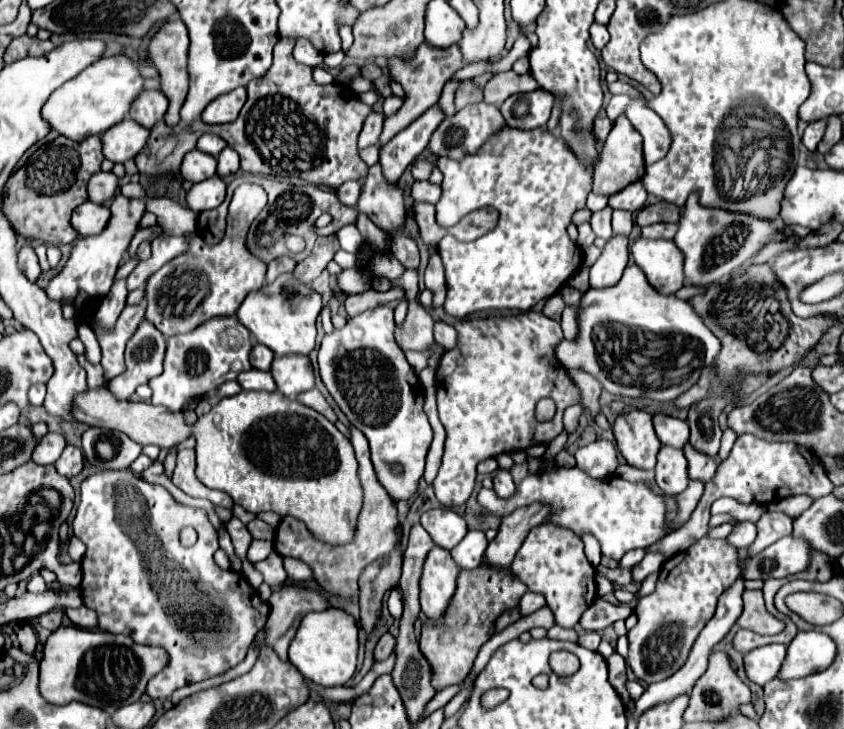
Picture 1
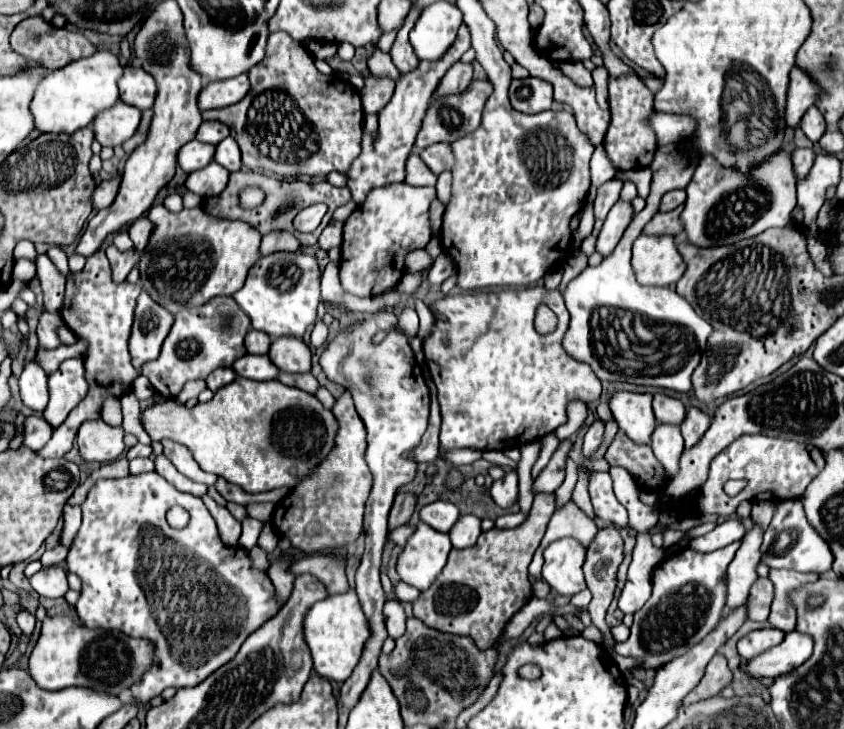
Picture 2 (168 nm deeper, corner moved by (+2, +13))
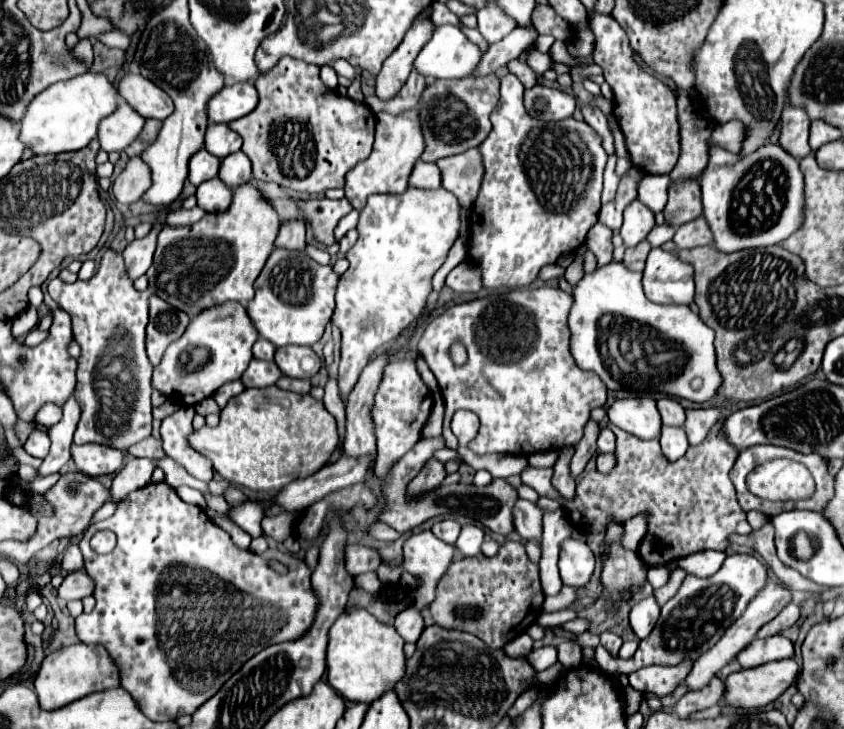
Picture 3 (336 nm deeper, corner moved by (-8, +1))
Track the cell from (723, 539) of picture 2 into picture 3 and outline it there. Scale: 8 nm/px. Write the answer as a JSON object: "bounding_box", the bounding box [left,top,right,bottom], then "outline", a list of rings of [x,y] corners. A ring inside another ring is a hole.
{"bounding_box":[677,551,727,577],"outline":[[[699,551],[699,553],[691,553],[691,555],[683,557],[683,559],[679,559],[677,567],[683,569],[687,575],[711,577],[713,573],[719,571],[725,557],[727,555],[723,551]]]}

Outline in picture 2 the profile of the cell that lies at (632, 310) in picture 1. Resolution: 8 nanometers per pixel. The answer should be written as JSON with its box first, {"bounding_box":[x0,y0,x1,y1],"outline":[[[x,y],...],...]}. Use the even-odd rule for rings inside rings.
{"bounding_box":[563,145,713,391],"outline":[[[675,145],[657,149],[651,163],[653,181],[645,209],[633,217],[615,251],[597,267],[581,271],[563,295],[567,311],[571,313],[563,349],[573,359],[591,365],[601,381],[653,385],[671,391],[691,389],[691,373],[701,361],[713,327],[671,287],[639,285],[631,267],[631,245],[643,231],[643,225],[655,215],[661,197],[667,191],[687,187],[697,163],[699,159],[695,155],[679,153]],[[611,337],[615,337],[615,341],[611,341]]]}

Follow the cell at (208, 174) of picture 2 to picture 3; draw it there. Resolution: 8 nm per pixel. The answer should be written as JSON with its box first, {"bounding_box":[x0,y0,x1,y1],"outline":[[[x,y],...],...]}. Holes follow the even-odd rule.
{"bounding_box":[197,179,231,213],"outline":[[[211,179],[197,187],[197,205],[207,213],[223,213],[231,203],[231,189],[219,179]]]}

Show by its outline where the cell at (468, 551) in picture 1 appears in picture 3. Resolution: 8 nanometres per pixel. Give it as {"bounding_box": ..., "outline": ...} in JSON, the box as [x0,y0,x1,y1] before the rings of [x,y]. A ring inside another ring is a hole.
{"bounding_box":[455,525,483,557],"outline":[[[463,525],[461,527],[461,535],[455,543],[455,547],[467,555],[467,557],[473,557],[481,551],[481,543],[483,543],[483,529],[475,527],[475,525]]]}

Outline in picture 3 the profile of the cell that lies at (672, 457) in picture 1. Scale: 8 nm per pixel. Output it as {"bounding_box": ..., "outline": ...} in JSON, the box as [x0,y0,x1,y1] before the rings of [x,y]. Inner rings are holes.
{"bounding_box":[661,427,689,461],"outline":[[[663,427],[661,429],[661,449],[669,461],[677,461],[689,449],[687,435],[683,427]]]}

